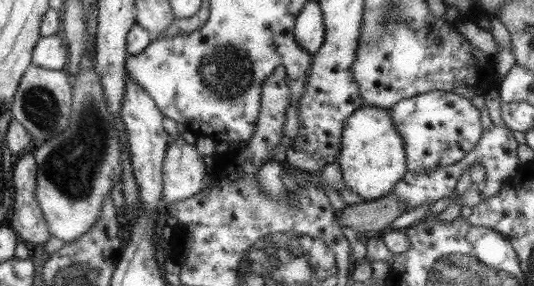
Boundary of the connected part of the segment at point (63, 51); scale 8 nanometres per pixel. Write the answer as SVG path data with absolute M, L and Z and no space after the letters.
M61 34L40 37L33 47L31 64L51 71L59 71L67 61L67 48Z

